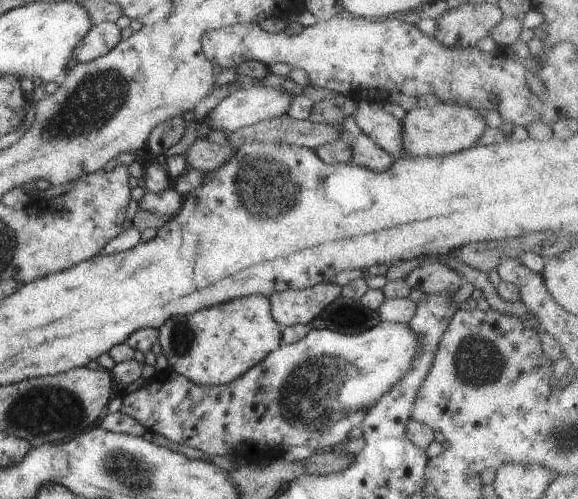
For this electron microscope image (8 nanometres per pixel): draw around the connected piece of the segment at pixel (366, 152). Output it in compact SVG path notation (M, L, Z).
M353 115L345 117L339 138L351 146L351 163L360 167L383 172L395 161L383 149L374 145L373 141L361 132L361 129L358 129Z

